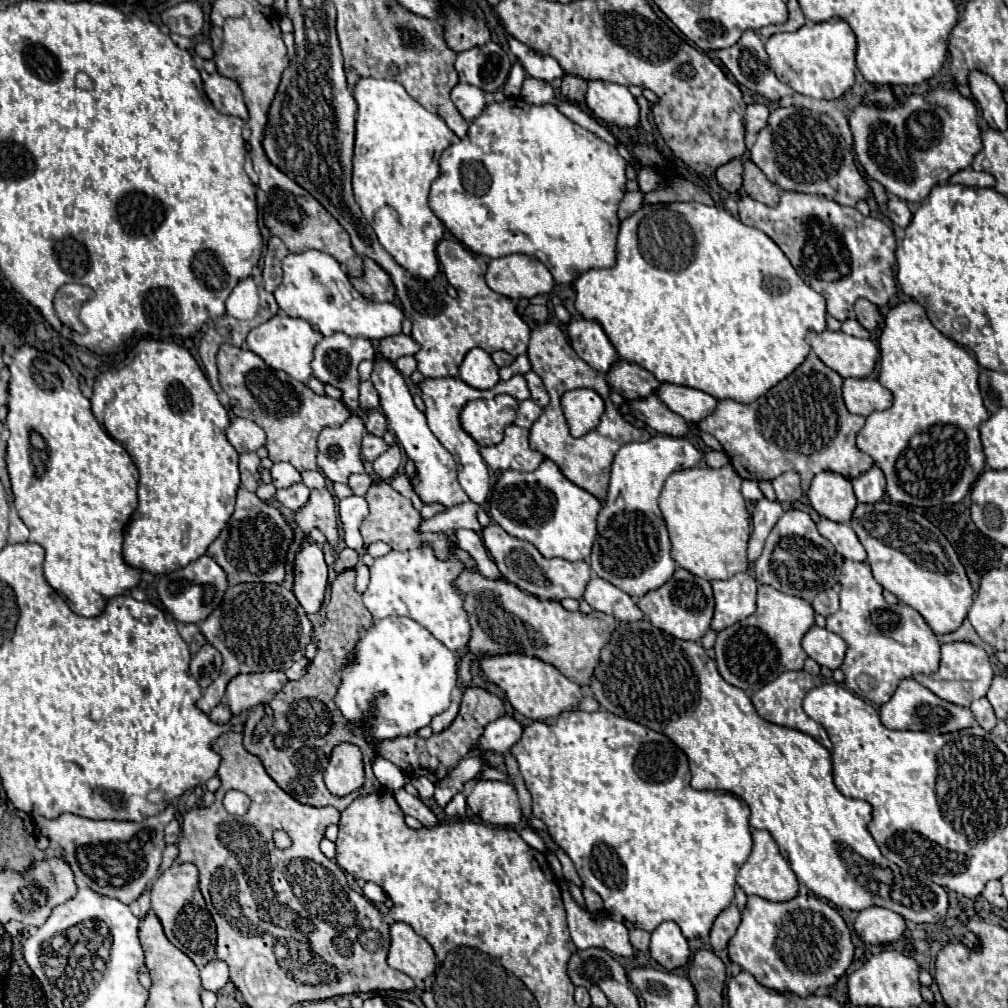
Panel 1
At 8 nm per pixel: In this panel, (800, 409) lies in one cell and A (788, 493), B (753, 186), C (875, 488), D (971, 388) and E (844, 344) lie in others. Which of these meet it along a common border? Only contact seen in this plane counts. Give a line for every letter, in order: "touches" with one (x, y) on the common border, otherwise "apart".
A: touches (799, 476)
B: apart
C: touches (862, 473)
D: touches (860, 448)
E: touches (826, 364)

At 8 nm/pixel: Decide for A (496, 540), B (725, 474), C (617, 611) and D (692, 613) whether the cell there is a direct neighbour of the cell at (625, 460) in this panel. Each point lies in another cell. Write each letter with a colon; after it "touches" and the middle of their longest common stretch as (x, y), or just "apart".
A: touches (590, 567)
B: touches (663, 515)
C: touches (615, 585)
D: touches (658, 587)

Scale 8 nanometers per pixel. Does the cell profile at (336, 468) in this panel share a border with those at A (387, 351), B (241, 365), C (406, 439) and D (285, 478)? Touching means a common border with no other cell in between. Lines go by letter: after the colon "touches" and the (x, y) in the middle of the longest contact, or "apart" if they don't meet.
A: apart
B: touches (319, 435)
C: apart
D: apart

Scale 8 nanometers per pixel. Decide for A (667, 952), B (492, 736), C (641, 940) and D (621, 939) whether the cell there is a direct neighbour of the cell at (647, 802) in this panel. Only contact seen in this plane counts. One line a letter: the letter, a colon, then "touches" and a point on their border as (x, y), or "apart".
A: touches (673, 922)
B: touches (518, 740)
C: touches (643, 930)
D: touches (617, 922)

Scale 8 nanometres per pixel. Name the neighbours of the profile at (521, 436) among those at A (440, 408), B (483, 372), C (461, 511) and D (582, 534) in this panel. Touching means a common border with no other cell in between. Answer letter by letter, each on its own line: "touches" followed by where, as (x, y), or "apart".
A: touches (483, 459)
B: apart
C: apart
D: touches (523, 470)

